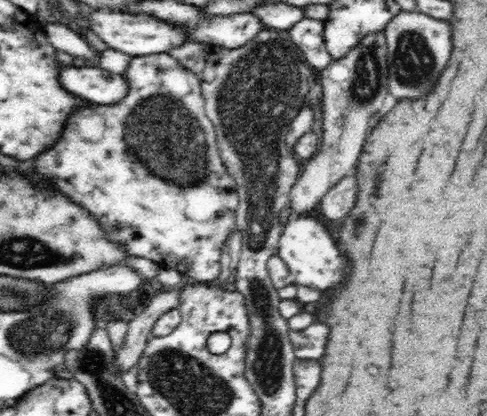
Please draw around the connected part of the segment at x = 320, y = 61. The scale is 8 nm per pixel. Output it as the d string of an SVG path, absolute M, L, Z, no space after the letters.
M302 17L288 31L287 35L291 42L296 43L302 50L308 65L311 65L318 72L333 62L324 42L322 21Z

